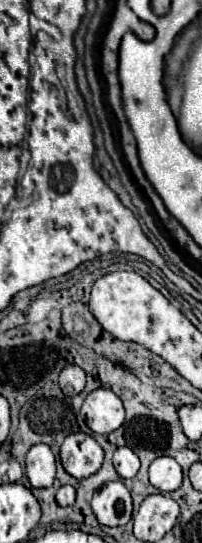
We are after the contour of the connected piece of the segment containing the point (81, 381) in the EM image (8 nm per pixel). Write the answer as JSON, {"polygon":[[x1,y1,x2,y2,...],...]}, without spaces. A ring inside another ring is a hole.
{"polygon":[[67,366,61,374,59,374,59,386,63,390,65,396,75,396,83,390,85,386,85,372,79,366]]}

